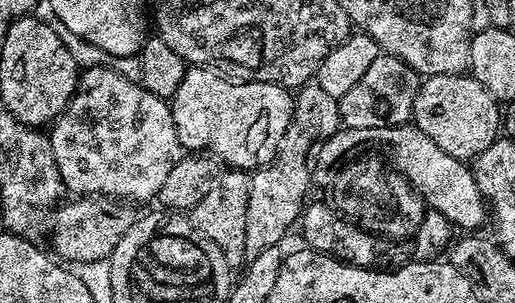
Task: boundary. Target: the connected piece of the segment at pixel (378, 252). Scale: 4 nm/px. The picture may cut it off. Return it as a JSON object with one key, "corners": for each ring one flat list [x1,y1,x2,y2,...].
{"corners":[[308,202,303,208,301,216,301,228,303,227,303,239,308,248,320,251,323,255,331,255,334,259,340,259,343,263,350,263,352,267,369,267,372,269,387,269,392,265,404,262,404,244,383,238,352,222,346,216,340,214,330,202]]}

